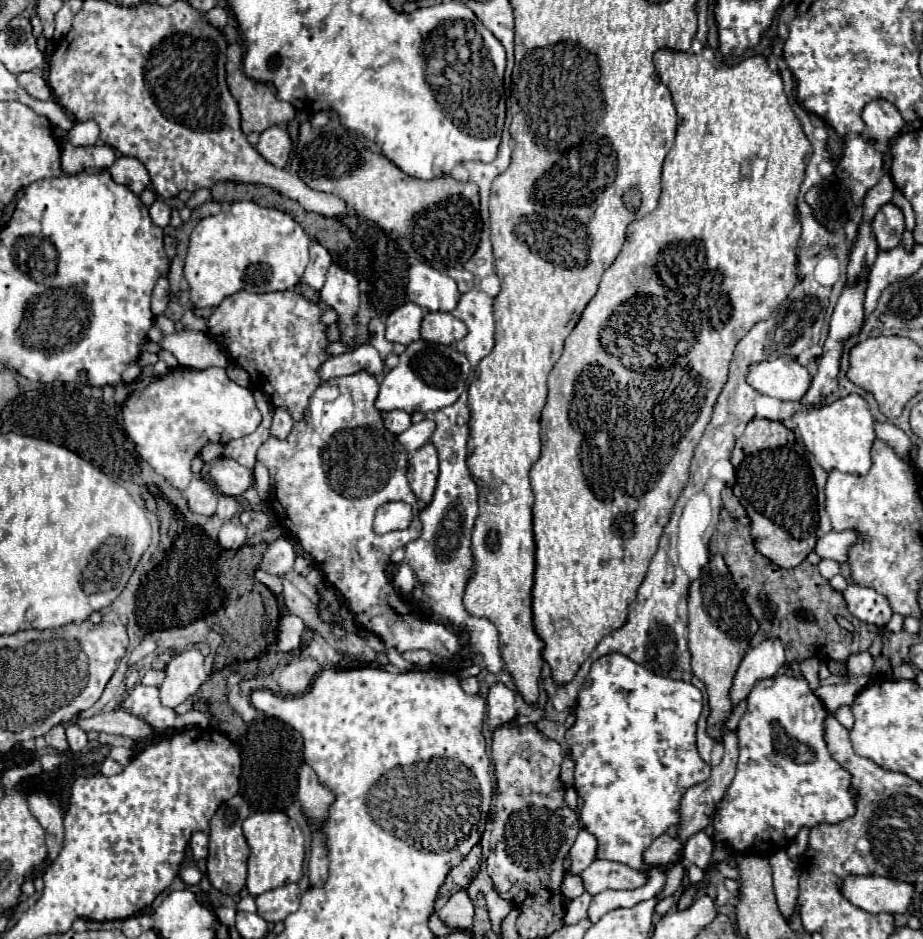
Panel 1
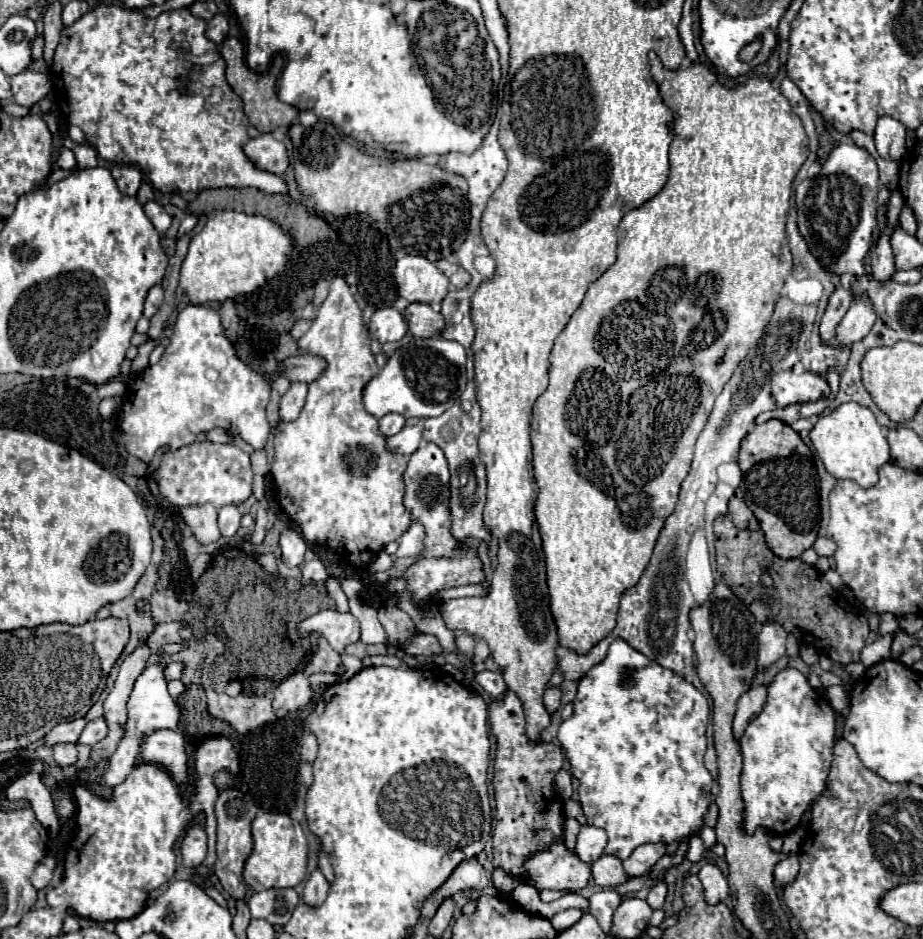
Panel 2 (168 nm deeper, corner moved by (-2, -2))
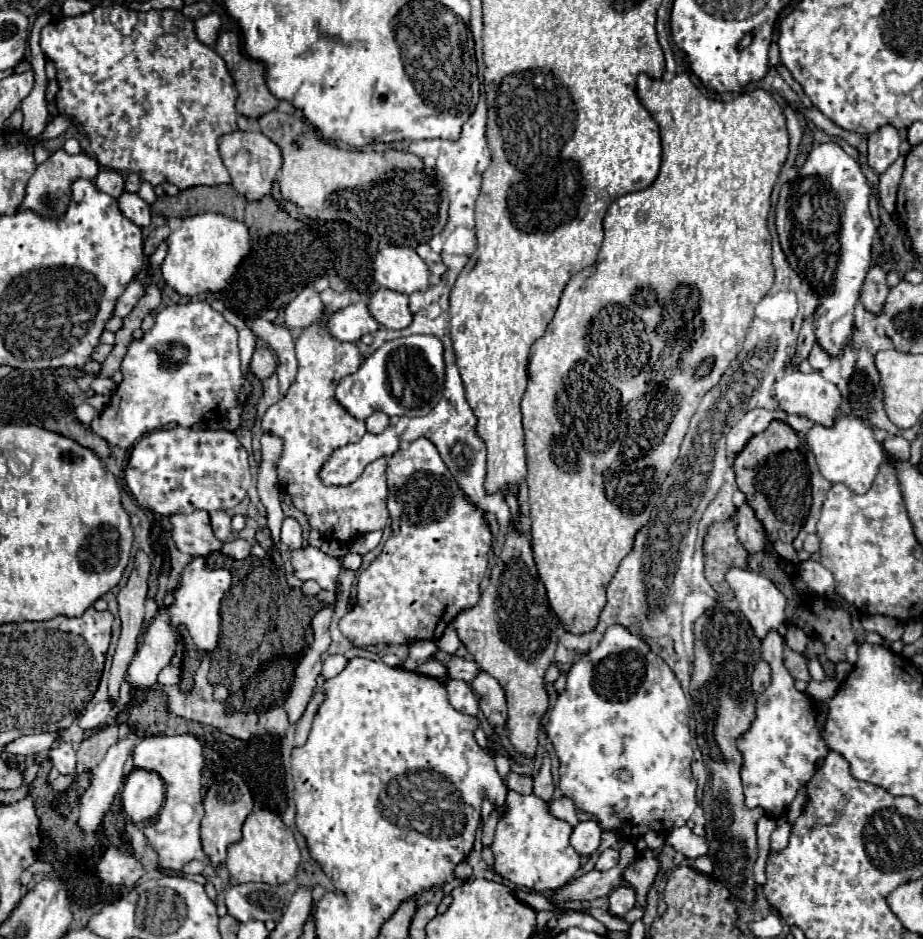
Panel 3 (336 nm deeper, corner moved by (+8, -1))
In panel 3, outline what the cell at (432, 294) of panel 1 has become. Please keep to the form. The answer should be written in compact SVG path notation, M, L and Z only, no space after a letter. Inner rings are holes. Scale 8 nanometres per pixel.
M390 245L378 251L374 259L374 279L380 287L406 295L430 287L428 267L412 247Z

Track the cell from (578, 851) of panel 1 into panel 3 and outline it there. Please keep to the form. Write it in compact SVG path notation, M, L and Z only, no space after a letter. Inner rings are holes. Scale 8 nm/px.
M592 819L582 821L574 827L570 843L580 855L592 855L600 845L600 835L602 835L602 829L596 821L592 821Z

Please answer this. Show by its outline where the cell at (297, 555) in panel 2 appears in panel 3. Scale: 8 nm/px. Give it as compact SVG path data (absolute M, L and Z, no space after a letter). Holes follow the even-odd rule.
M286 517L282 525L282 543L288 549L300 549L302 547L302 527L294 517Z

